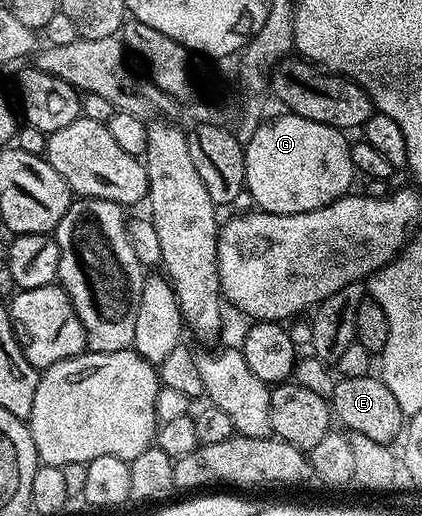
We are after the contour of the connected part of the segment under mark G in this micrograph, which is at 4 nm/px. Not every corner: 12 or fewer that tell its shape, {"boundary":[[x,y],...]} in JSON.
{"boundary":[[289,111],[244,145],[263,213],[316,211],[356,180],[347,134]]}

